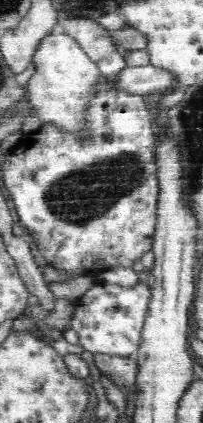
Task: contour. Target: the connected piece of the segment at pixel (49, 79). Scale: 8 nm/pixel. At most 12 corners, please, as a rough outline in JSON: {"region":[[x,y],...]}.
{"region":[[65,33],[42,39],[27,82],[45,125],[84,135],[99,67]]}

